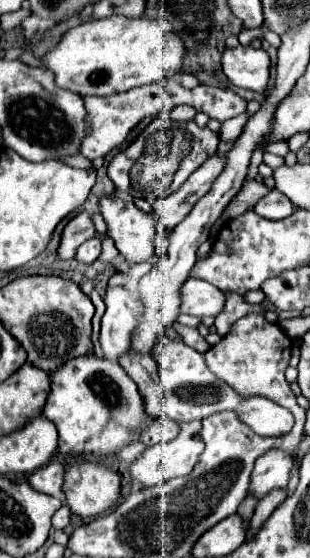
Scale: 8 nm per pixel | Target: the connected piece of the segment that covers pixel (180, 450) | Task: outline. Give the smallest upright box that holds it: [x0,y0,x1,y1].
[129,421,205,487]

